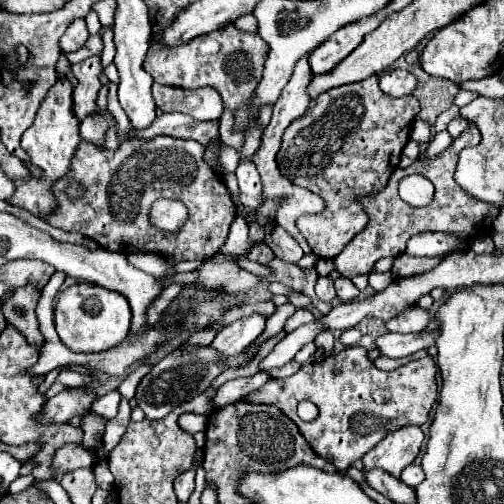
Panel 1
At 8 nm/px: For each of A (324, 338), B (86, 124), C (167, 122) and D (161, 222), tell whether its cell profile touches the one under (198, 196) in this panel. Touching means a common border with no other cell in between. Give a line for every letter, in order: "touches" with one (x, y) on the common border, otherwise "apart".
A: apart
B: touches (92, 144)
C: touches (170, 136)
D: touches (163, 229)

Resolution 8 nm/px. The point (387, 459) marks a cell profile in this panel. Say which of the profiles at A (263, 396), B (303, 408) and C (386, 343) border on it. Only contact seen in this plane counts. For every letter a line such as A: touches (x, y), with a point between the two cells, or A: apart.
A: touches (386, 435)
B: apart
C: apart

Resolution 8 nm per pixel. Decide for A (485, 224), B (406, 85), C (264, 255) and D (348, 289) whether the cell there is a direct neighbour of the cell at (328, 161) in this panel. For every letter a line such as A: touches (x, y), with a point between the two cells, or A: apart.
A: touches (358, 232)
B: touches (388, 94)
C: apart
D: apart

